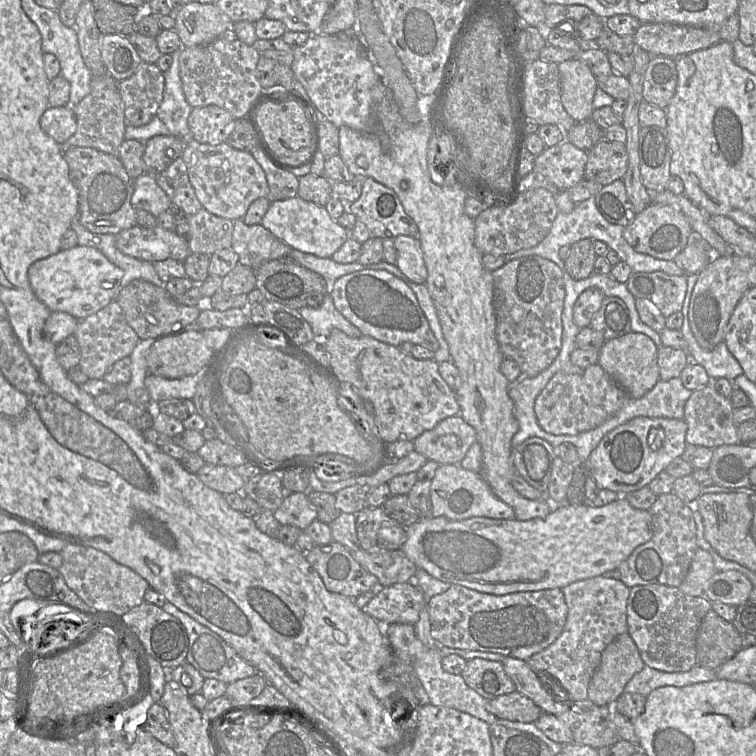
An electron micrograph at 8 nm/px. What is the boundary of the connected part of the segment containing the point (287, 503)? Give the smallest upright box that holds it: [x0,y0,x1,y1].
[273,493,317,531]

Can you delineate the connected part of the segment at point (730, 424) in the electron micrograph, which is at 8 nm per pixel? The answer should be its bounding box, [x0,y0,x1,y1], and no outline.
[683,384,740,448]

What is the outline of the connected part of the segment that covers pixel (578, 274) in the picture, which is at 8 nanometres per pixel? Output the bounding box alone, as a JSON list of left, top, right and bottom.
[564,238,597,280]

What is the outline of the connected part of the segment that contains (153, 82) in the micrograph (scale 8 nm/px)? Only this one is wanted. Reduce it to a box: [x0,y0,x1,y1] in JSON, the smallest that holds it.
[119,62,164,127]

